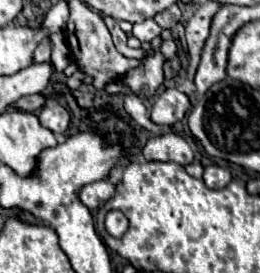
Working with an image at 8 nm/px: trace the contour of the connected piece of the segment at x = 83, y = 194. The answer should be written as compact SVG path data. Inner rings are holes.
M103 179L103 181L95 181L95 183L89 183L89 185L81 187L81 189L77 191L77 197L79 197L79 201L81 201L87 209L93 211L93 209L97 209L101 203L105 203L107 199L111 199L113 193L115 193L115 187L113 187L107 179Z

